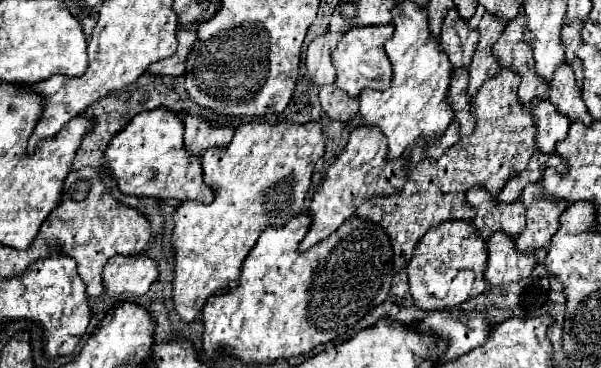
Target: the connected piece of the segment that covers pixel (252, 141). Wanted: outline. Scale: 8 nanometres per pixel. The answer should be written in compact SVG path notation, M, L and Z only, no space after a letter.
M250 121L240 125L226 149L210 149L206 155L202 155L204 181L212 187L214 201L210 205L180 203L174 213L174 229L170 237L174 249L172 301L174 311L184 323L192 323L202 317L202 307L210 295L230 291L234 289L234 285L238 285L242 261L258 241L262 229L282 227L294 215L306 211L304 201L310 187L310 177L314 173L314 165L322 155L324 135L318 123L270 125L264 121Z

